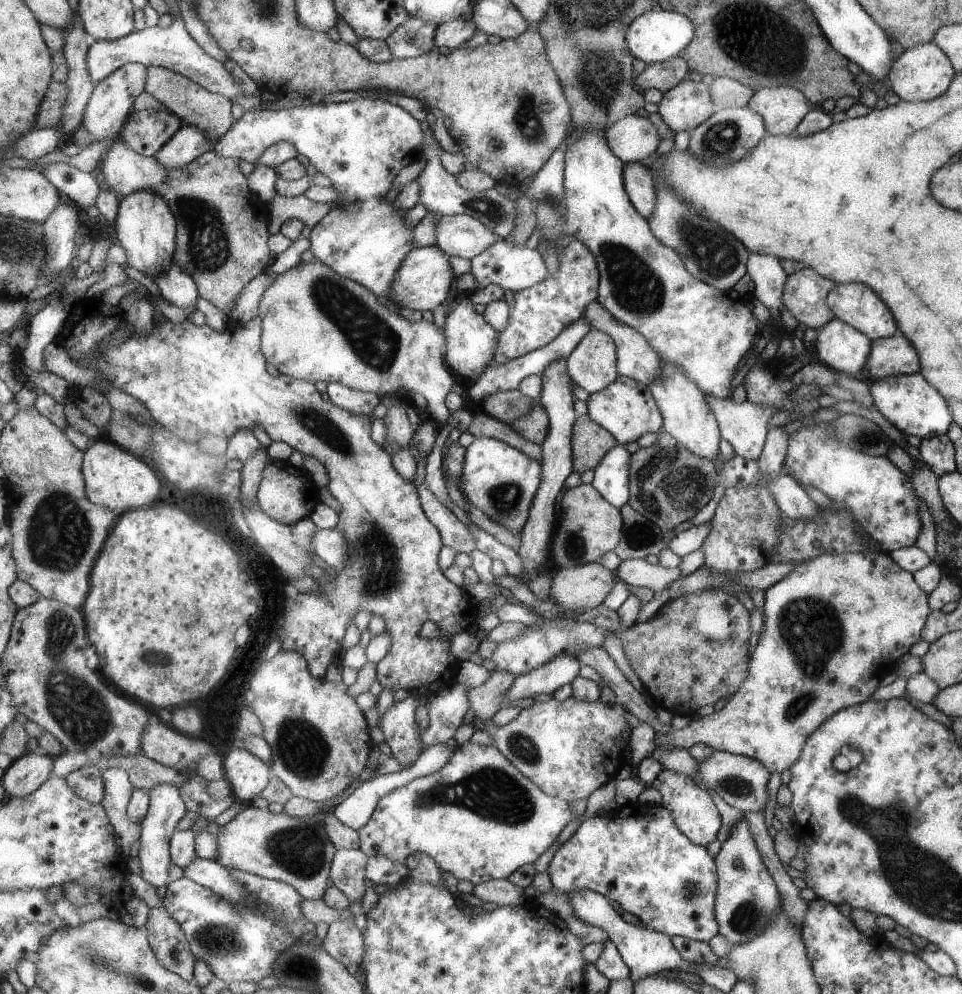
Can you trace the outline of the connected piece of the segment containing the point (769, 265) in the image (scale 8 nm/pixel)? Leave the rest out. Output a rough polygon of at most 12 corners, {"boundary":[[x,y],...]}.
{"boundary":[[750,253],[754,297],[779,316],[787,275],[777,258]]}

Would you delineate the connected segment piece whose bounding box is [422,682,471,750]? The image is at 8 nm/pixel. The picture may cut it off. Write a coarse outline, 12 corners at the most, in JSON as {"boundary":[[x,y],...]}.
{"boundary":[[456,682],[428,699],[425,750],[455,736],[471,707]]}

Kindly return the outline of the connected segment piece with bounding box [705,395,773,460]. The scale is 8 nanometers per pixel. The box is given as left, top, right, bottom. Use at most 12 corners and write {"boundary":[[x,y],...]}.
{"boundary":[[705,395],[723,440],[759,458],[772,412]]}

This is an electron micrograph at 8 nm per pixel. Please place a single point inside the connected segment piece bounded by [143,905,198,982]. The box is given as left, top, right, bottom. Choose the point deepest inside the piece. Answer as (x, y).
(166, 935)

